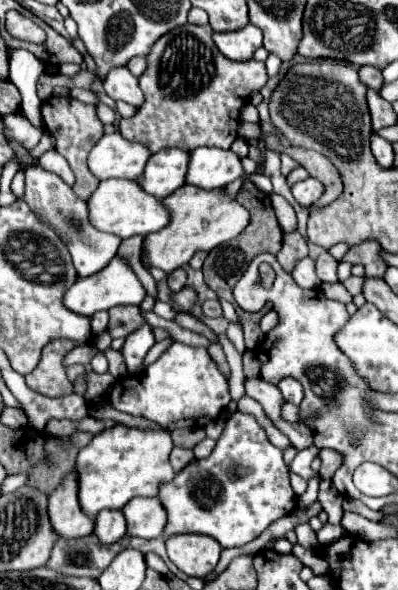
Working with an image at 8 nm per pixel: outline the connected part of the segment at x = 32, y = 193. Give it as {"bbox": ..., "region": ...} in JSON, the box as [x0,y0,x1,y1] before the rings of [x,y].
{"bbox":[21,164,121,276],"region":[[[39,164],[27,166],[23,172],[25,172],[25,194],[21,196],[21,200],[27,202],[27,206],[35,212],[35,216],[41,222],[49,224],[55,230],[55,234],[61,238],[61,242],[71,252],[77,274],[91,276],[91,274],[103,270],[111,262],[111,258],[117,254],[117,248],[121,244],[119,236],[101,232],[95,226],[91,226],[87,202],[79,200],[73,194],[73,188],[67,186],[57,174],[45,170]]]}

